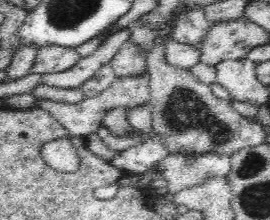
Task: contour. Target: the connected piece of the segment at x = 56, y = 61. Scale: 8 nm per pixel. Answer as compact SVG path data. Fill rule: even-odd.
M45 45L37 52L32 73L61 73L76 65L80 56L77 51L59 47L58 45Z

